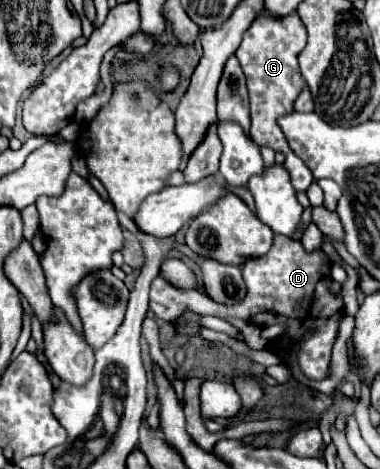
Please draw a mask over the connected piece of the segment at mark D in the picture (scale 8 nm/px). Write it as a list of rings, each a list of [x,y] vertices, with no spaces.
[[[274,236],[274,244],[268,254],[260,258],[252,258],[244,264],[242,274],[248,286],[248,294],[240,304],[222,306],[212,302],[206,294],[198,290],[172,290],[164,278],[154,278],[150,288],[150,310],[156,318],[172,322],[184,310],[194,310],[196,314],[210,314],[218,318],[240,318],[250,324],[264,326],[284,326],[284,334],[272,340],[270,350],[280,358],[280,364],[292,368],[292,342],[298,344],[296,362],[300,372],[310,380],[322,380],[328,372],[330,350],[338,338],[340,320],[344,318],[344,300],[342,292],[332,292],[332,276],[330,268],[326,268],[328,256],[322,248],[306,252],[300,240],[290,236]]]

